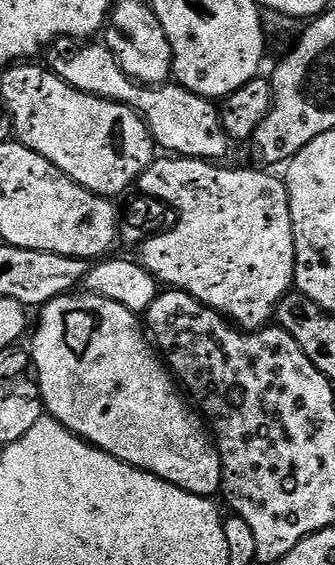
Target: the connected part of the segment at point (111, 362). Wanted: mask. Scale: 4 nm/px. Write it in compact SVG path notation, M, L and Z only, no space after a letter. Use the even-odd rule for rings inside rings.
M80 294L58 297L44 304L39 312L40 324L32 339L30 356L39 380L43 410L66 430L79 435L85 443L99 447L123 463L149 471L186 493L219 496L224 474L216 440L199 410L182 394L168 364L150 342L145 324L136 320L139 319L137 312L101 295Z

